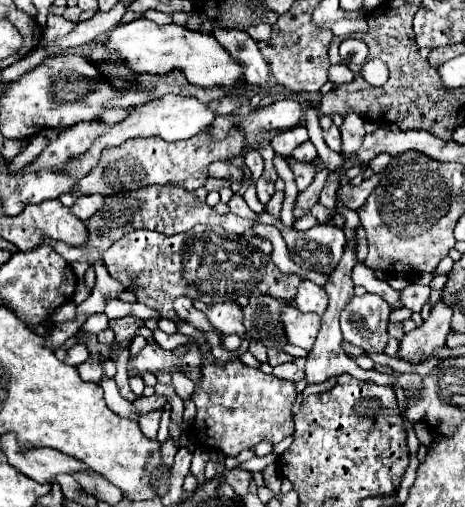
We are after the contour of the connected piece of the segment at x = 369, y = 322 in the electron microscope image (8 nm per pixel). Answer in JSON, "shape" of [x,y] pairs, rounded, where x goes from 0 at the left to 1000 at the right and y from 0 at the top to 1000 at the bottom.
{"shape":[[[809,580],[761,584],[731,623],[731,647],[744,675],[796,694],[826,694],[834,679],[834,623],[830,592]]]}

